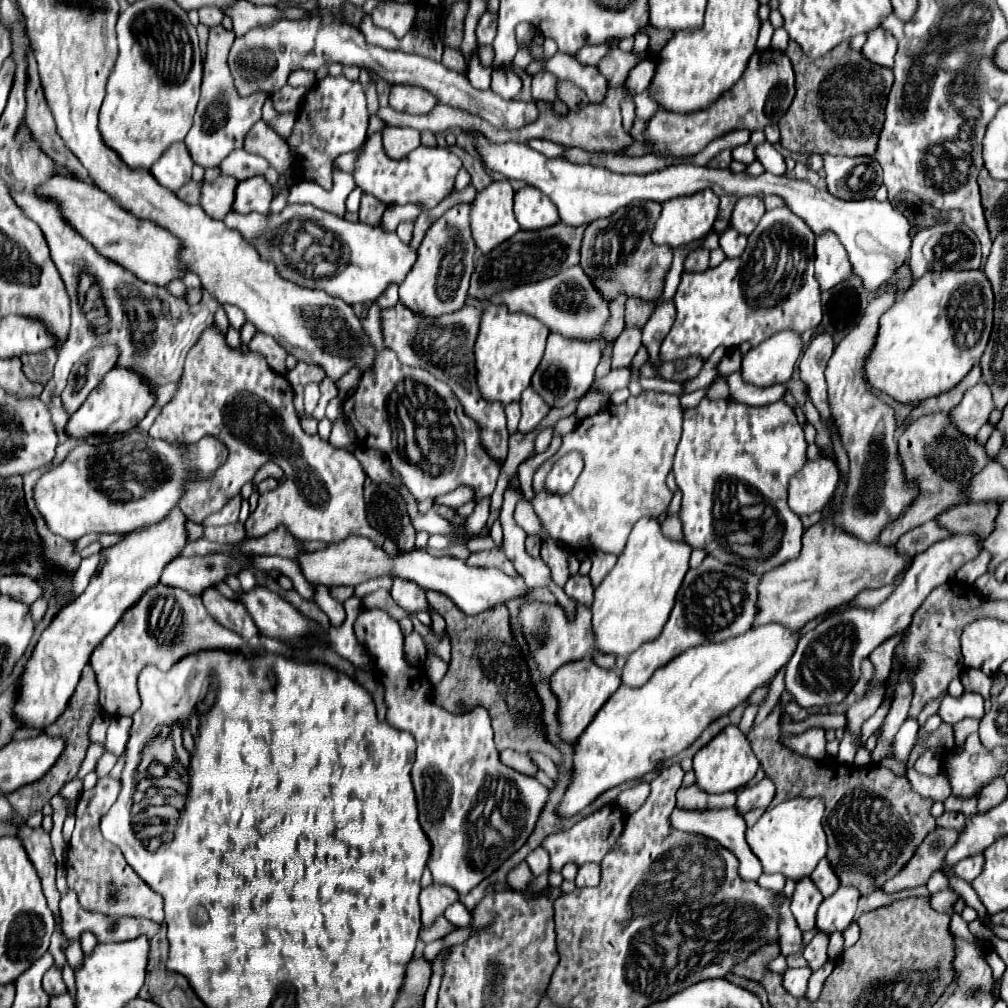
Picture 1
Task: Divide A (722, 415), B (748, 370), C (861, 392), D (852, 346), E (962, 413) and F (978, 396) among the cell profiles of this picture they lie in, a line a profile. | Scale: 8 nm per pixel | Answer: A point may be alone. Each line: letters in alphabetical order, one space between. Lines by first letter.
A
B
C D
E F

